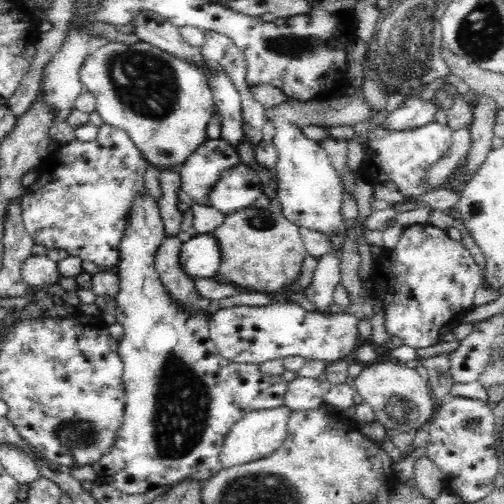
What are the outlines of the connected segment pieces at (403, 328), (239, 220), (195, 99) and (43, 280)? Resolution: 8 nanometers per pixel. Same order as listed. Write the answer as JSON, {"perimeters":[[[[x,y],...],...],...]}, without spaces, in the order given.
{"perimeters":[[[[414,224],[404,228],[399,242],[394,250],[384,250],[382,255],[375,259],[372,279],[372,293],[383,302],[385,312],[386,332],[393,344],[406,344],[412,348],[428,348],[438,343],[439,331],[444,326],[454,326],[459,321],[462,311],[470,311],[475,292],[483,282],[483,272],[470,250],[462,241],[448,236],[446,230],[440,230],[432,224]]],[[[254,203],[228,215],[225,222],[212,233],[221,251],[218,273],[220,280],[226,284],[238,284],[250,291],[263,292],[268,295],[288,290],[292,286],[292,282],[296,282],[301,275],[302,264],[307,256],[299,231],[300,227],[290,223],[281,213],[273,214],[268,209],[257,210]]],[[[110,41],[82,60],[78,75],[84,90],[94,94],[96,111],[102,120],[110,126],[125,130],[134,146],[145,154],[147,162],[156,166],[160,172],[166,168],[179,168],[207,139],[207,126],[217,108],[214,108],[207,70],[193,62],[188,64],[146,42],[126,45]]],[[[30,256],[22,266],[22,281],[27,288],[38,290],[38,286],[58,283],[61,274],[58,264],[48,256]]]]}

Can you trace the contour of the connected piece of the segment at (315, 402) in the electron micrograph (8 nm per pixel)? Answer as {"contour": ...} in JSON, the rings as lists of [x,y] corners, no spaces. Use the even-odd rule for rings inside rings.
{"contour":[[[296,377],[288,384],[283,405],[292,411],[303,411],[324,407],[320,380],[312,377]]]}

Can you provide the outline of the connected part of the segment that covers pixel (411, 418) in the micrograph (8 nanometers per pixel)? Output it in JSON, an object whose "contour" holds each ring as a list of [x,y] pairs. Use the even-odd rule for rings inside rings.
{"contour":[[[378,359],[364,365],[355,377],[353,388],[362,396],[363,402],[373,408],[375,420],[386,429],[417,431],[418,428],[427,426],[435,414],[429,383],[422,380],[416,369],[406,367],[402,362],[383,362]]]}

